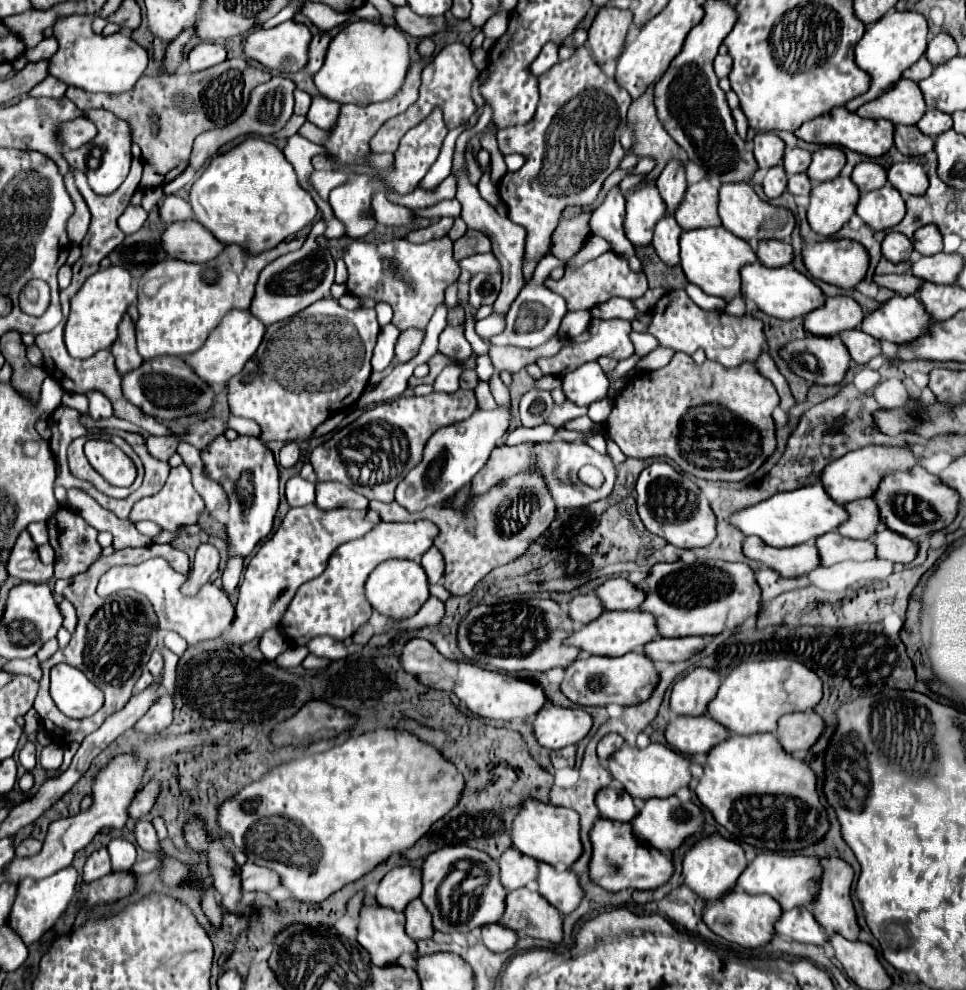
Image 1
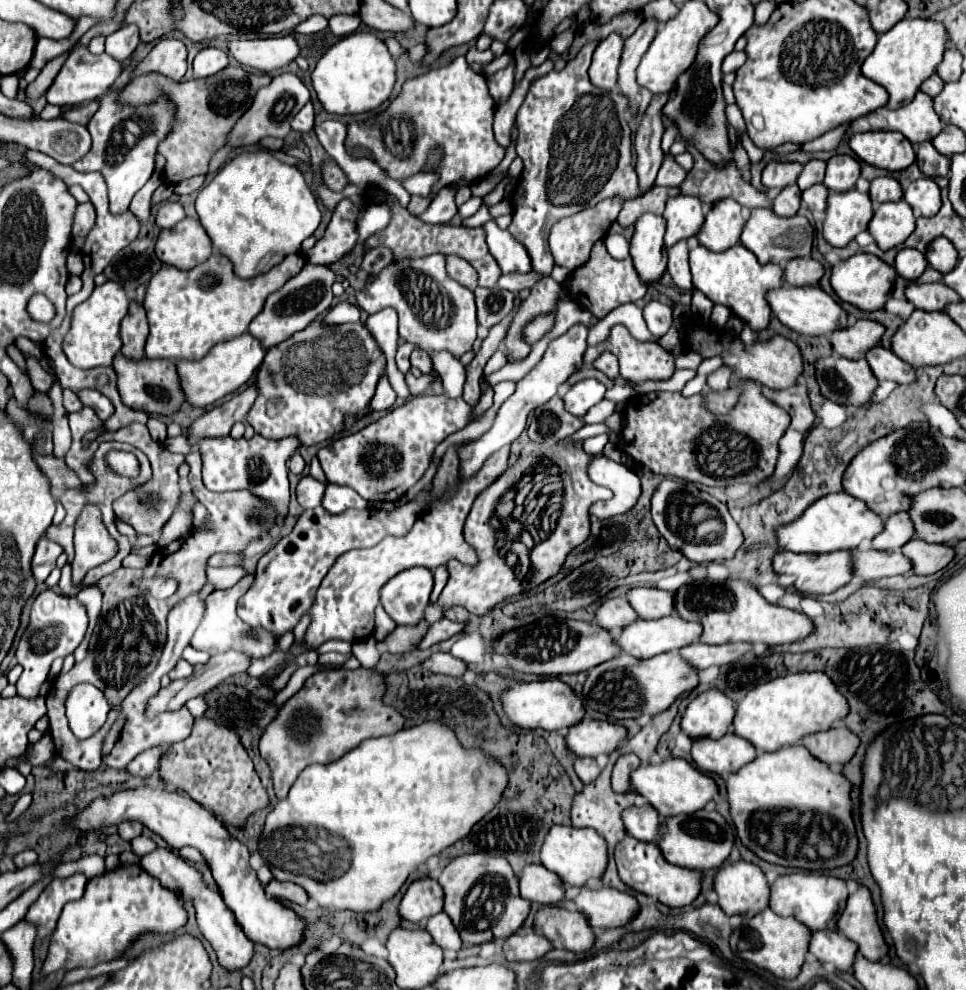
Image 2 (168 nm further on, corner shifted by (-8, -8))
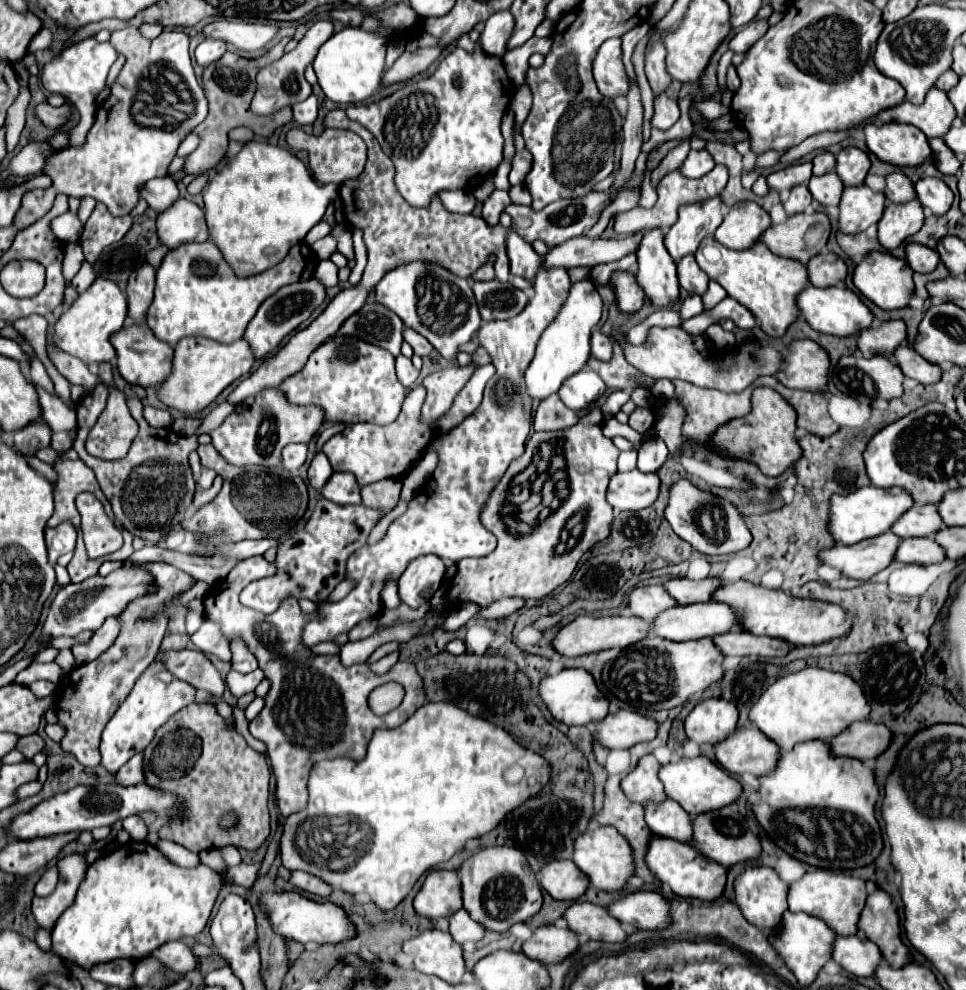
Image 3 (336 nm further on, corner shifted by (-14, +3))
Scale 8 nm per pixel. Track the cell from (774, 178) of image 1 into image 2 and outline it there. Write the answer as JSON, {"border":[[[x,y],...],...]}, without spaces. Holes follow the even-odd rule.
{"border":[[[790,184],[780,190],[778,198],[774,200],[772,210],[778,216],[794,216],[798,212],[798,206],[800,206],[800,188],[798,184]]]}

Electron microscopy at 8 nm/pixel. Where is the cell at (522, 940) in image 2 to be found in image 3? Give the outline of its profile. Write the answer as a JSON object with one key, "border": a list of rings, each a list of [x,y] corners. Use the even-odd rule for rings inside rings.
{"border":[[[542,925],[534,931],[532,939],[524,943],[522,951],[536,961],[542,961],[544,965],[562,963],[568,955],[576,953],[578,949],[578,937],[570,929],[562,929],[556,925]]]}

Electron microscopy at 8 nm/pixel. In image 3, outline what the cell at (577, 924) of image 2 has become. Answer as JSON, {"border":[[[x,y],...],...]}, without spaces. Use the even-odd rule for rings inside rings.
{"border":[[[578,901],[568,907],[564,913],[570,929],[578,935],[580,943],[586,941],[610,941],[610,943],[624,943],[628,933],[622,929],[620,921],[608,913],[608,909],[598,907],[588,901]]]}

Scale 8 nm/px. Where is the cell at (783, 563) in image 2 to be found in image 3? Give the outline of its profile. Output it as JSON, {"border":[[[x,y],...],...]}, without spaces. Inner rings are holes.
{"border":[[[888,531],[880,537],[872,537],[856,545],[836,545],[826,549],[820,553],[820,559],[826,565],[842,569],[842,573],[852,579],[868,581],[872,575],[894,563],[900,541],[902,537]]]}

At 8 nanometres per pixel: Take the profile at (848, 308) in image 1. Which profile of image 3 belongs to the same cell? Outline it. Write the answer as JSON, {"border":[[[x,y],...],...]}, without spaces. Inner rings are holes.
{"border":[[[886,321],[878,327],[870,327],[860,331],[858,339],[858,349],[864,357],[872,355],[884,355],[890,357],[894,355],[894,349],[906,341],[906,323],[904,321]]]}

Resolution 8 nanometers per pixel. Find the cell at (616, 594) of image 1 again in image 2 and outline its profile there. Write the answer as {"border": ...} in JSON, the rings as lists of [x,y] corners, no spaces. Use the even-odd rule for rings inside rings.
{"border":[[[638,586],[630,588],[626,598],[642,620],[656,620],[674,612],[674,592]]]}

